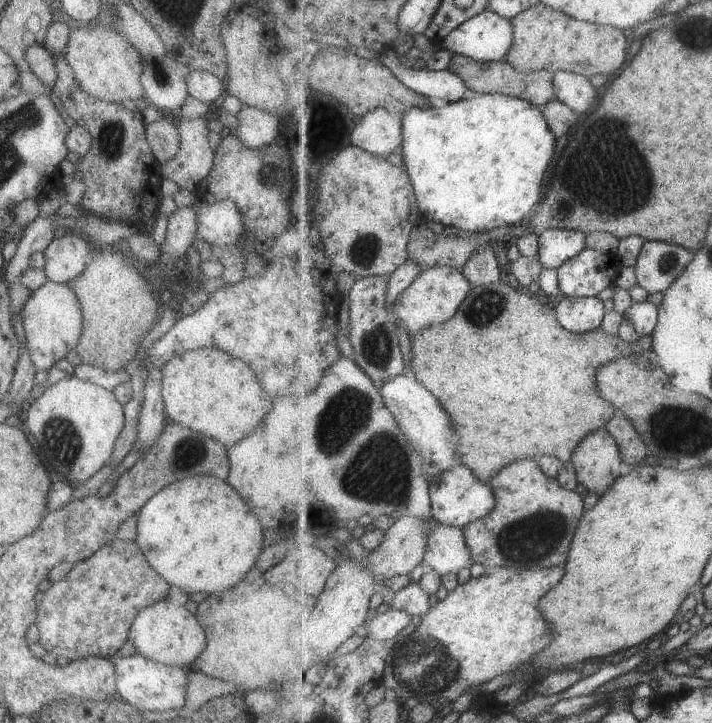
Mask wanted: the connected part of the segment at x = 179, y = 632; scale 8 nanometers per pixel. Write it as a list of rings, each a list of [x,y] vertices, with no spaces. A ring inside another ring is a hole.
[[[168,598],[146,606],[137,612],[135,620],[129,626],[129,640],[131,640],[137,654],[165,666],[178,666],[191,668],[195,658],[203,652],[206,638],[203,628],[196,616],[189,612],[185,606],[173,604]]]

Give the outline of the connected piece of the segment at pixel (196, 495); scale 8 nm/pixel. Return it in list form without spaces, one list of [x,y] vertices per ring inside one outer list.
[[[197,475],[189,478],[182,478],[181,480],[174,480],[171,484],[165,486],[161,490],[157,491],[143,504],[141,510],[136,514],[136,533],[135,542],[141,550],[141,554],[147,560],[147,564],[153,568],[155,572],[167,584],[170,586],[176,586],[181,588],[183,592],[205,592],[210,595],[211,593],[223,592],[226,588],[233,588],[237,582],[244,578],[245,574],[250,570],[251,567],[256,563],[257,557],[263,548],[262,532],[263,528],[259,524],[258,518],[248,510],[247,506],[243,502],[243,499],[233,490],[232,486],[227,484],[227,481],[221,480],[220,478],[209,476],[209,475]]]

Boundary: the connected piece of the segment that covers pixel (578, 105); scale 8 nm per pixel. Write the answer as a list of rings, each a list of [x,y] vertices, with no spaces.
[[[557,72],[555,74],[555,100],[565,102],[575,112],[585,112],[593,104],[597,90],[593,84],[575,72]]]

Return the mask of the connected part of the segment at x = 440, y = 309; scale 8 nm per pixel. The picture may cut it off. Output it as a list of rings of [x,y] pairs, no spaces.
[[[447,265],[424,269],[419,278],[399,296],[399,300],[390,306],[391,318],[398,323],[399,327],[408,330],[412,339],[425,327],[443,324],[453,318],[469,296],[472,287],[473,285],[465,278],[462,269],[451,268]]]

